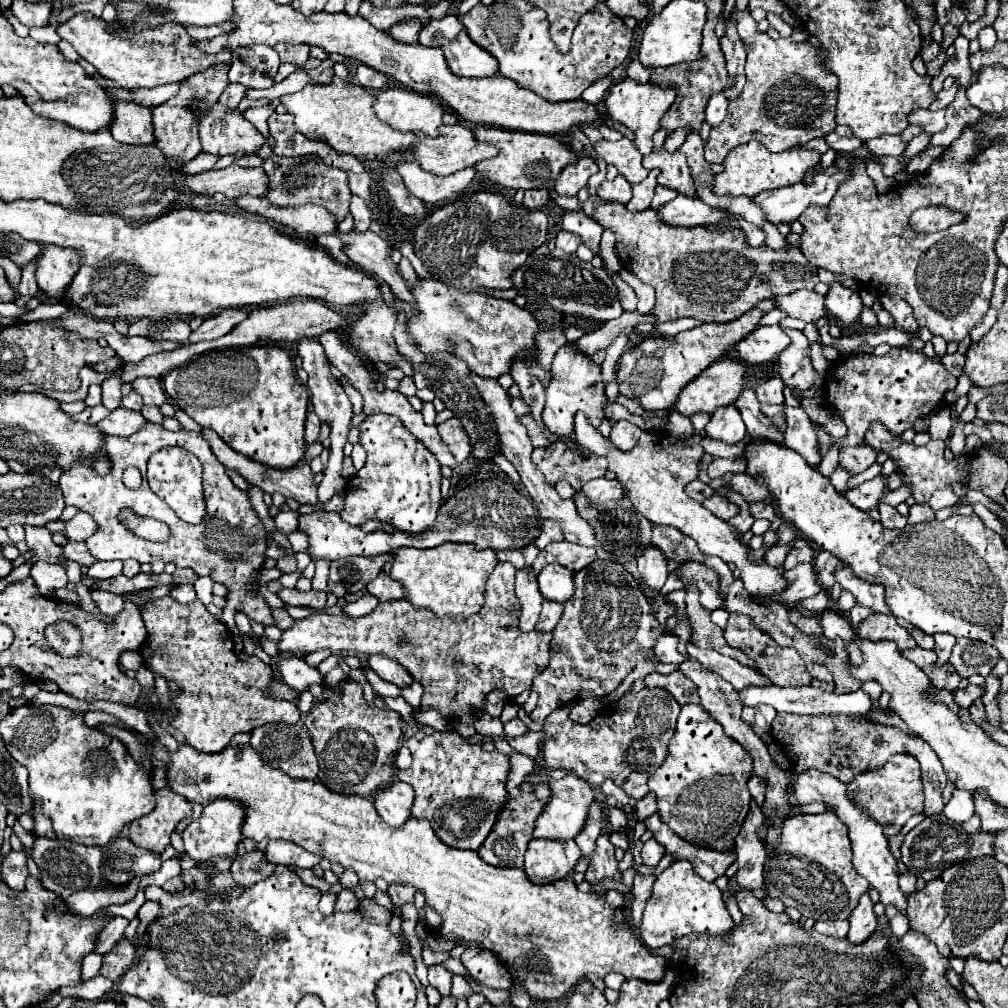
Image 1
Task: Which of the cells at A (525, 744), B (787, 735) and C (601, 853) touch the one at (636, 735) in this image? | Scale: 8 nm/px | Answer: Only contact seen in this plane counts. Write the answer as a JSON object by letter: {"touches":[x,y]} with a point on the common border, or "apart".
{"A":{"touches":[541,743]},"B":"apart","C":"apart"}

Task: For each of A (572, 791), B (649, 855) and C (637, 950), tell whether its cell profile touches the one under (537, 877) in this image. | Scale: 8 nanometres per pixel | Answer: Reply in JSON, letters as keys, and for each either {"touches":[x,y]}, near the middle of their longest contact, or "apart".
{"A":{"touches":[554,839]},"B":"apart","C":{"touches":[542,884]}}

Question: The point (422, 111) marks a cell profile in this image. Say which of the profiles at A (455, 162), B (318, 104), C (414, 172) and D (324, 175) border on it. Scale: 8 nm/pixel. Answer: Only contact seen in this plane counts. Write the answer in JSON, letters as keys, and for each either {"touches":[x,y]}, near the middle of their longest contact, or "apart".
{"A":{"touches":[434,135]},"B":{"touches":[385,122]},"C":"apart","D":"apart"}

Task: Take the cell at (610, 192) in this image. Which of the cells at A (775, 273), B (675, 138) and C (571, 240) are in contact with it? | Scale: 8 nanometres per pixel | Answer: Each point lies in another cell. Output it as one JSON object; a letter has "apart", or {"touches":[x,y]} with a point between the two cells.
{"A":{"touches":[612,201]},"B":"apart","C":"apart"}

